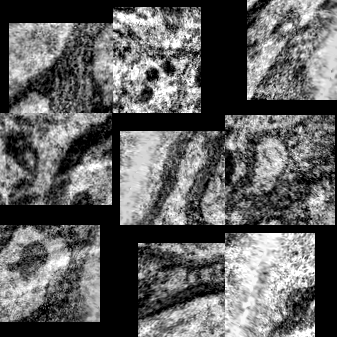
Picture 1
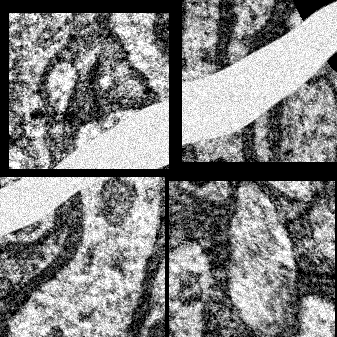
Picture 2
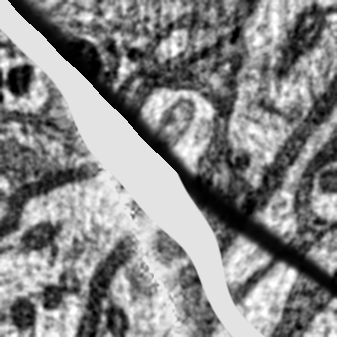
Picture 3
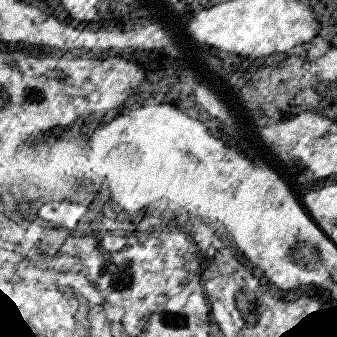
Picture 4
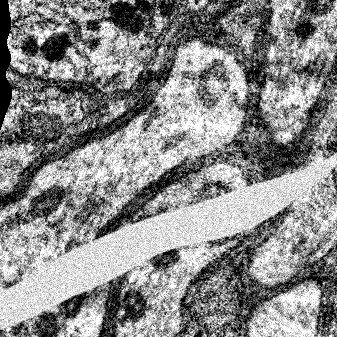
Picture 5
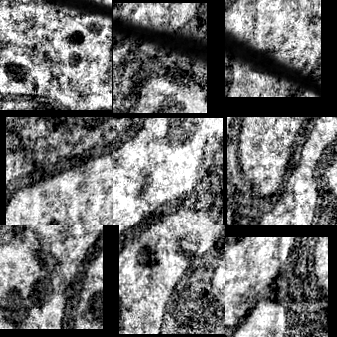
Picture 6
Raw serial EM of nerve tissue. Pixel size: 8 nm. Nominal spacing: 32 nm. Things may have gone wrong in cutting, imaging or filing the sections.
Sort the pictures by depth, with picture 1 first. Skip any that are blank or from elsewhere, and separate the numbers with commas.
1, 6, 2, 3, 5, 4

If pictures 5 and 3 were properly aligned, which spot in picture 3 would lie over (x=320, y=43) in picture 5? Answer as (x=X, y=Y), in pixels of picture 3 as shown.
(x=299, y=88)

